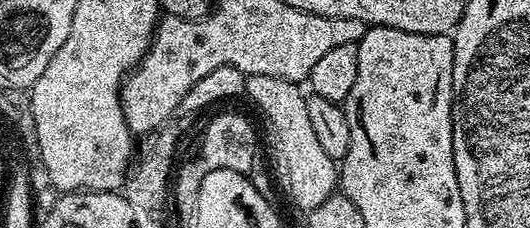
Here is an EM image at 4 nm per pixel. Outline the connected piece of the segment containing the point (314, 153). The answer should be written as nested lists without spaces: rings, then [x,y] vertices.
[[[247,75],[244,88],[246,98],[256,105],[258,113],[264,117],[264,126],[268,129],[268,158],[272,161],[272,170],[276,173],[276,182],[280,190],[297,206],[301,212],[318,208],[322,200],[338,190],[337,159],[326,156],[320,141],[310,124],[306,113],[306,94],[297,83],[282,80],[278,76]]]

